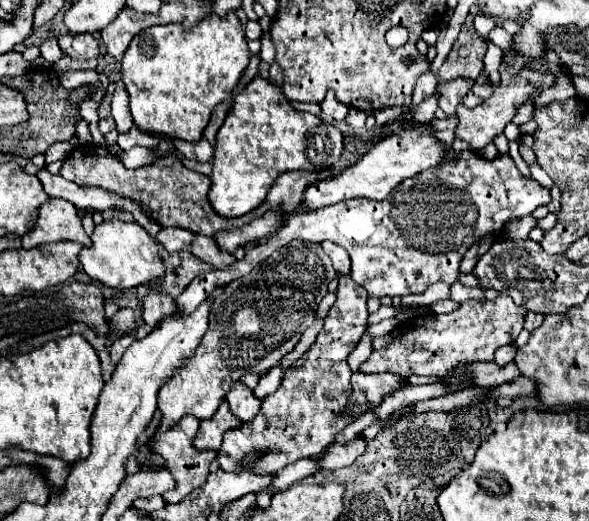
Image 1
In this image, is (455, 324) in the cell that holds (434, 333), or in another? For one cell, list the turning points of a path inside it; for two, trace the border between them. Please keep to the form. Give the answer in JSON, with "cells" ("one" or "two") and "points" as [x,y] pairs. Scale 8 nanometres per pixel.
{"cells":"one","points":[[437,339]]}

